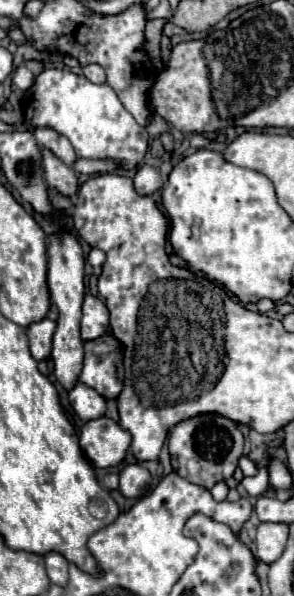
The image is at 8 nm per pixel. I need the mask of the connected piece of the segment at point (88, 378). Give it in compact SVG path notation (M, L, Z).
M110 334L84 342L84 364L78 380L106 400L118 398L123 389L123 375L118 375L121 355L120 343Z

